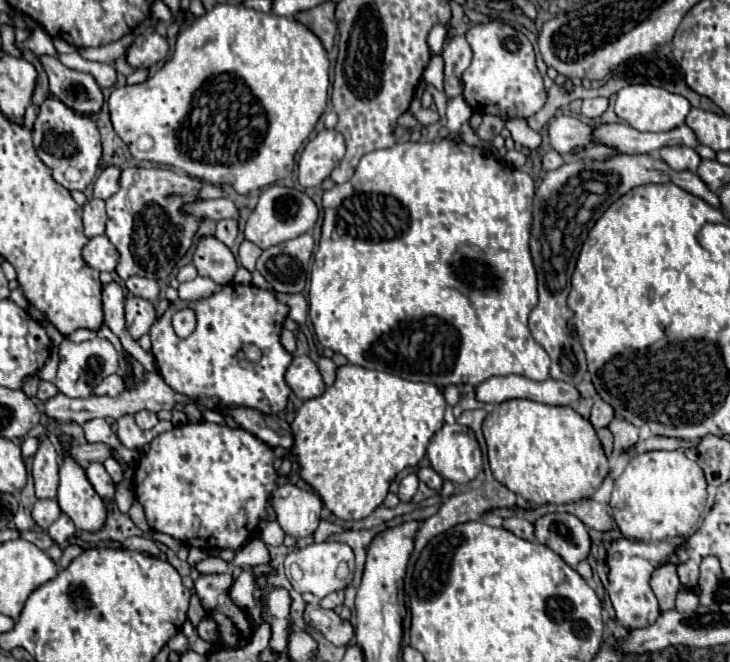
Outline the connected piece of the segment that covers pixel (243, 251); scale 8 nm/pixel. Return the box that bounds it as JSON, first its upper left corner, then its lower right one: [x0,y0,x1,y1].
[239,239,261,271]

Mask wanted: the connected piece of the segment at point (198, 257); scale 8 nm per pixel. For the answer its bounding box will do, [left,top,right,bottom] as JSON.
[193,237,237,285]

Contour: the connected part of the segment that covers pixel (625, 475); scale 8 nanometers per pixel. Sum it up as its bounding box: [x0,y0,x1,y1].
[609,451,707,543]

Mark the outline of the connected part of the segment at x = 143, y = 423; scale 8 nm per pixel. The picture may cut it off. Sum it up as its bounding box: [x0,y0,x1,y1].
[135,411,159,429]

